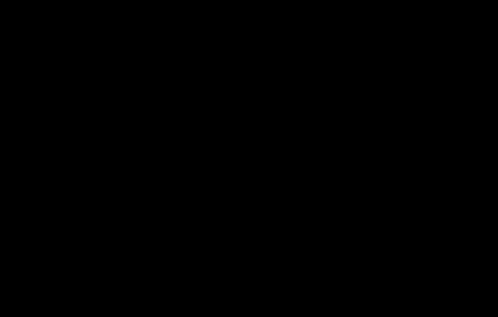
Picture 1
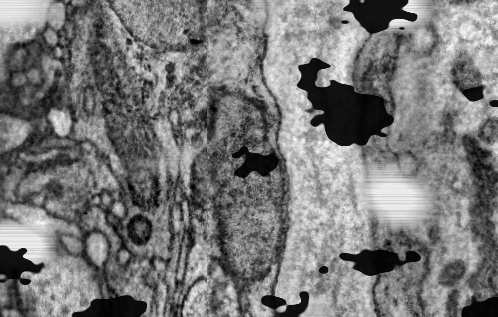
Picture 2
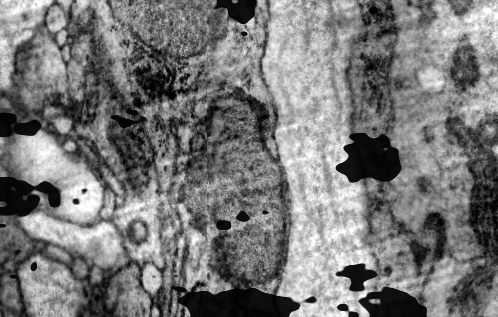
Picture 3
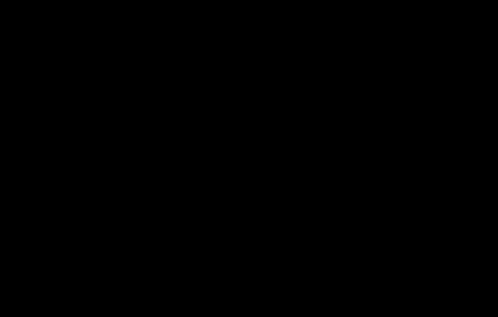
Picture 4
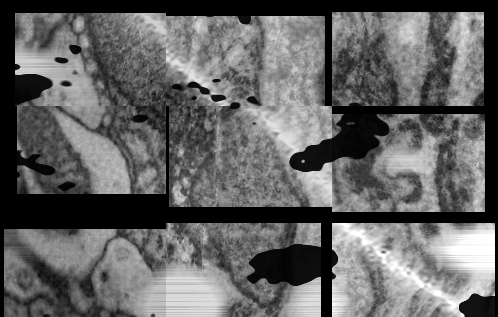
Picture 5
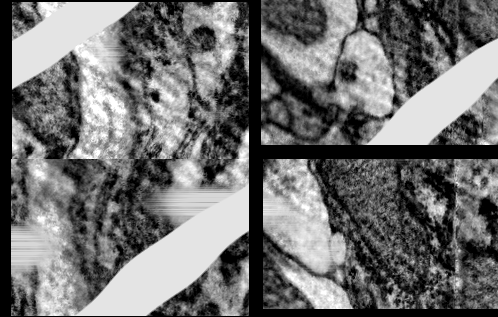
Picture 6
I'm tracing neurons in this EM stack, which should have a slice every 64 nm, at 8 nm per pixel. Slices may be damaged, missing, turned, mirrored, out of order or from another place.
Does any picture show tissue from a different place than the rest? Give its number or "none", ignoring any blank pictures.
none

